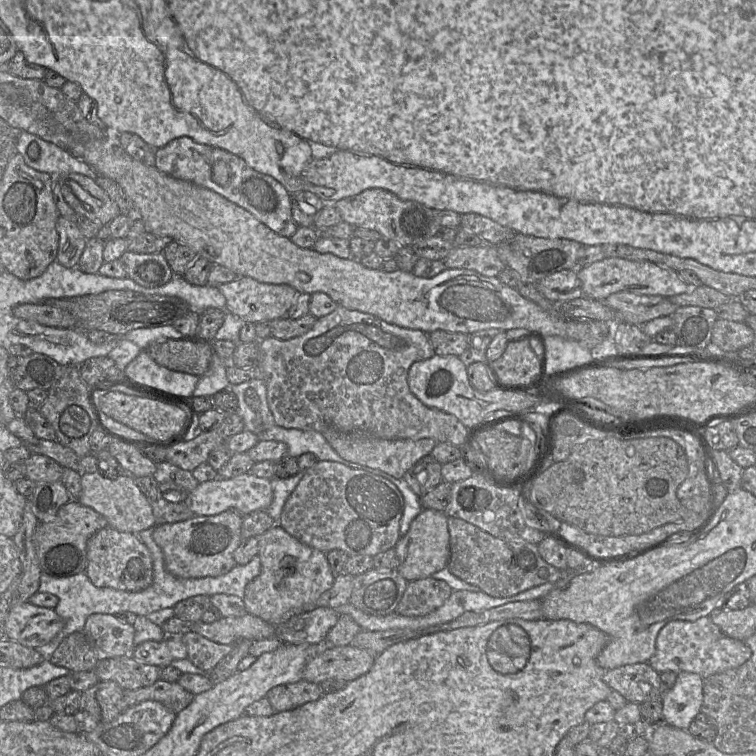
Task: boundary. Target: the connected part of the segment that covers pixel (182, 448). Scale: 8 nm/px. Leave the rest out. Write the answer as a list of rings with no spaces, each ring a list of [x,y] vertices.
[[[217,430],[202,431],[194,439],[168,448],[167,462],[181,469],[193,471],[200,464],[207,463],[210,452],[223,444],[226,444],[226,439]]]

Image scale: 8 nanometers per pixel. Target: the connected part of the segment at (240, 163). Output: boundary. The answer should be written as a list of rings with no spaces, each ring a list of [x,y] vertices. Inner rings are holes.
[[[180,137],[156,149],[155,167],[173,178],[210,189],[250,212],[276,234],[290,238],[298,229],[292,217],[291,194],[271,176],[251,168],[242,158],[219,147]]]

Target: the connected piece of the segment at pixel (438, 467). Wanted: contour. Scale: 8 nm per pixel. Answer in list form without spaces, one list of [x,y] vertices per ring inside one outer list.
[[[432,454],[427,455],[406,472],[404,479],[412,491],[422,497],[443,482],[442,465]]]

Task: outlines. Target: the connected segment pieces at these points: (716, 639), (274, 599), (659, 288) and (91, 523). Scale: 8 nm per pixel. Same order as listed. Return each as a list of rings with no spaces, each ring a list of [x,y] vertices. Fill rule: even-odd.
[[[710,616],[696,621],[673,620],[658,633],[656,651],[648,663],[658,673],[664,671],[690,672],[699,674],[703,679],[713,674],[741,666],[751,657],[752,651],[743,641],[725,635],[713,623]]]
[[[279,524],[258,536],[260,574],[250,581],[243,596],[248,614],[275,627],[293,616],[313,610],[312,605],[335,581],[326,553],[314,549],[289,534]]]
[[[619,257],[604,258],[585,267],[577,268],[577,276],[581,281],[583,296],[595,300],[604,300],[616,292],[672,297],[691,289],[689,285],[681,280],[678,271],[667,266]]]
[[[78,500],[67,502],[60,507],[50,521],[39,523],[36,527],[33,544],[41,572],[56,578],[65,578],[78,573],[85,573],[88,540],[95,532],[107,526],[108,523],[105,517],[94,509],[81,504]]]

